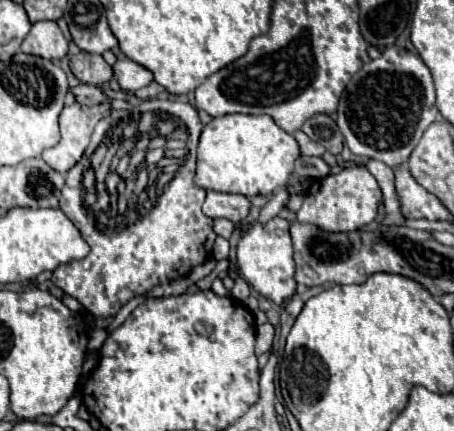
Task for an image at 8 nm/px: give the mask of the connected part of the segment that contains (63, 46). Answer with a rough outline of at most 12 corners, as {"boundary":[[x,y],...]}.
{"boundary":[[56,22],[32,24],[20,50],[46,60],[68,52]]}

